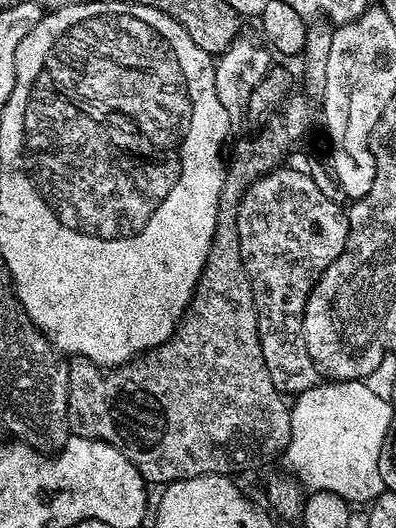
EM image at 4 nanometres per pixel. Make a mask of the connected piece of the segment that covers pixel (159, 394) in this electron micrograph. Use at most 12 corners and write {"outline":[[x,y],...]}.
{"outline":[[221,201],[171,338],[100,382],[83,433],[144,481],[279,459],[240,207]]}

